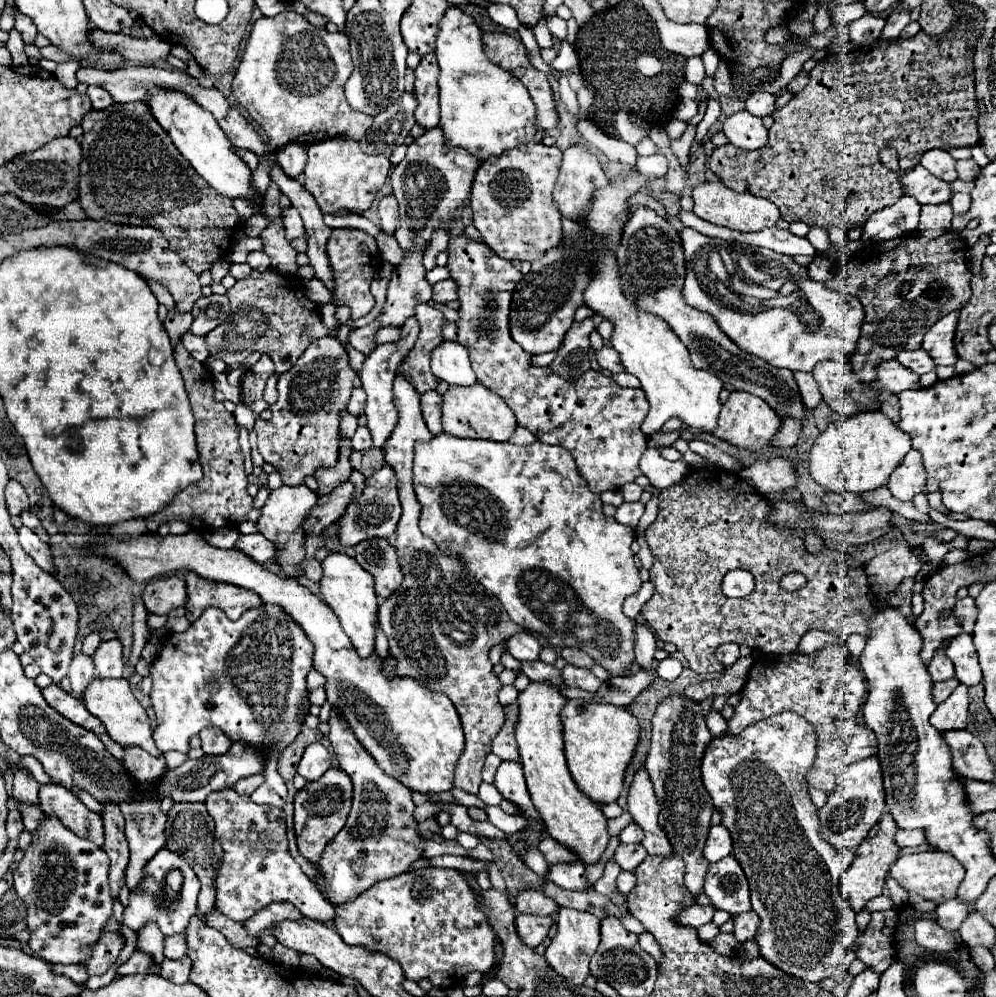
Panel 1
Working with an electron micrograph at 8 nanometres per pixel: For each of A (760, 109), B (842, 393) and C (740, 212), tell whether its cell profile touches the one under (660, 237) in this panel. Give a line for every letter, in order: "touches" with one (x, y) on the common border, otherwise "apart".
A: apart
B: apart
C: apart

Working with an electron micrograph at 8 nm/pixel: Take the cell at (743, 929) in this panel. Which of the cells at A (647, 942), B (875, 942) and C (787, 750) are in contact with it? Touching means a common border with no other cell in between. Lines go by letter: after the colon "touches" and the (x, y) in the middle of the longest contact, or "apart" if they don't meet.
A: apart
B: apart
C: touches (759, 921)

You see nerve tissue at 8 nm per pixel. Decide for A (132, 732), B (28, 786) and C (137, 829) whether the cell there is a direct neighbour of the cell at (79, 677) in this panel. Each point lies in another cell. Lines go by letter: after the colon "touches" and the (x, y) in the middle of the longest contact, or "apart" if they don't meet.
A: touches (87, 688)
B: apart
C: apart

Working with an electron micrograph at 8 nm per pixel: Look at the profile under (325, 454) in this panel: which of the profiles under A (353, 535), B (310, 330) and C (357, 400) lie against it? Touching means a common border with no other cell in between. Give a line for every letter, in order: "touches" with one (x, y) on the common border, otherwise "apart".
A: apart
B: touches (295, 361)
C: touches (349, 399)

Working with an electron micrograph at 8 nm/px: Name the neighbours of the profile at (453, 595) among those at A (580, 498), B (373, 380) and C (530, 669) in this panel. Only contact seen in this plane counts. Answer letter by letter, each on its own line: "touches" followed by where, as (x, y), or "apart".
A: touches (444, 552)
B: touches (394, 409)
C: apart

